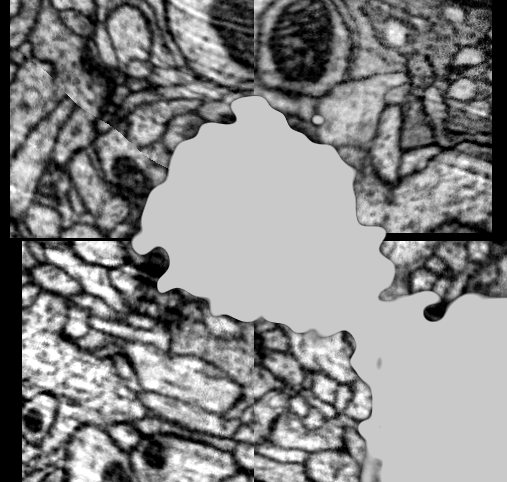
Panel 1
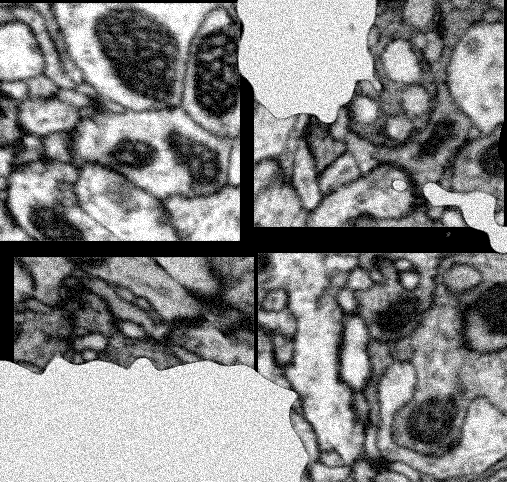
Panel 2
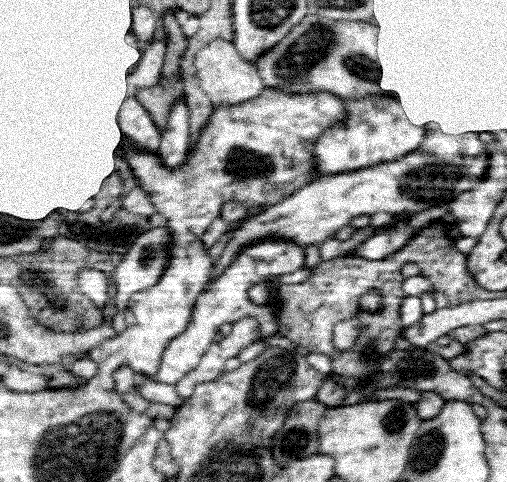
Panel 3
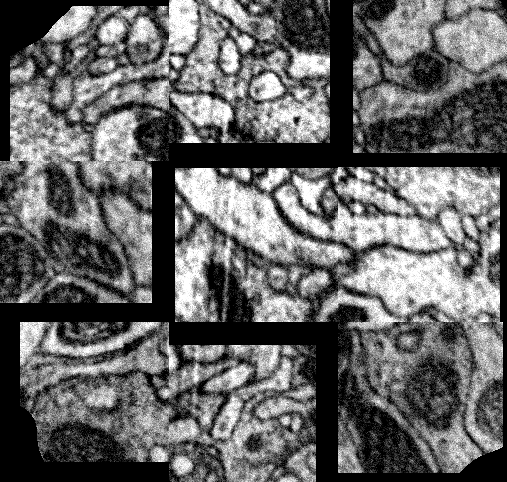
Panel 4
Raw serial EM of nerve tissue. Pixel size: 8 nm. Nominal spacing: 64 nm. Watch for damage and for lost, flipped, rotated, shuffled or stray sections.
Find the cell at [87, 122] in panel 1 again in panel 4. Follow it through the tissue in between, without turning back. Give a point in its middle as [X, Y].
[98, 65]

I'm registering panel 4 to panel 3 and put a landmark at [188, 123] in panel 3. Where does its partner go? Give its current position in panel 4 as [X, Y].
[201, 382]

